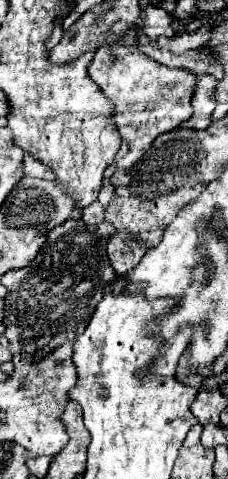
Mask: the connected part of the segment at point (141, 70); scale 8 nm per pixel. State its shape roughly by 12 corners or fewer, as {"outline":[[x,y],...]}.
{"outline":[[143,23],[101,45],[91,79],[135,165],[193,115],[197,75],[149,59]]}

